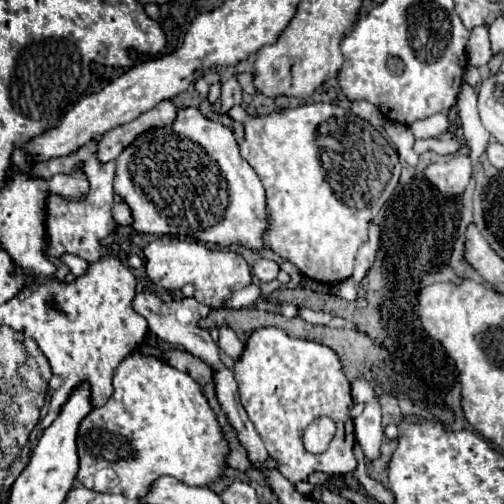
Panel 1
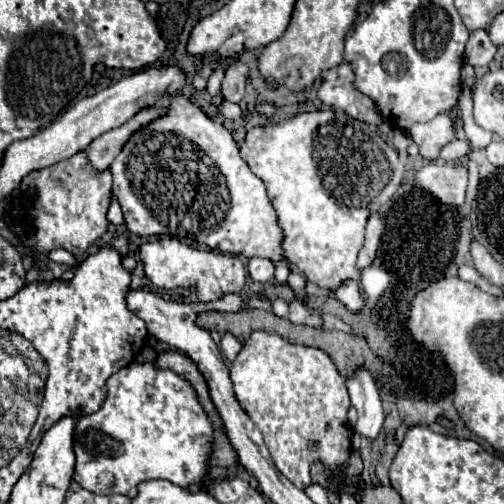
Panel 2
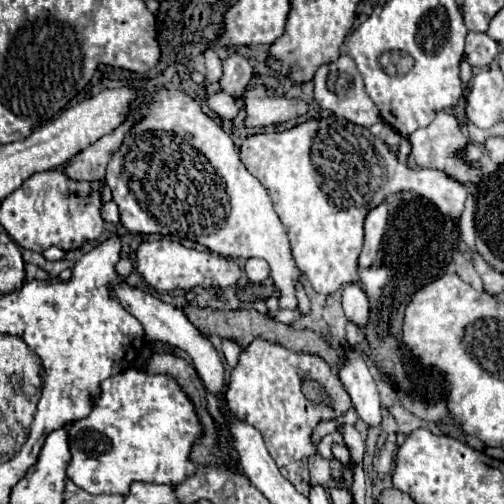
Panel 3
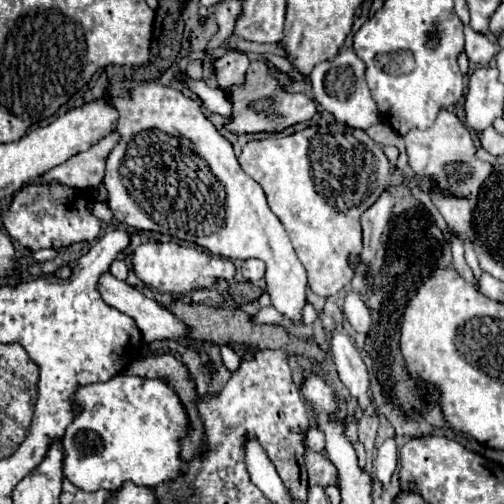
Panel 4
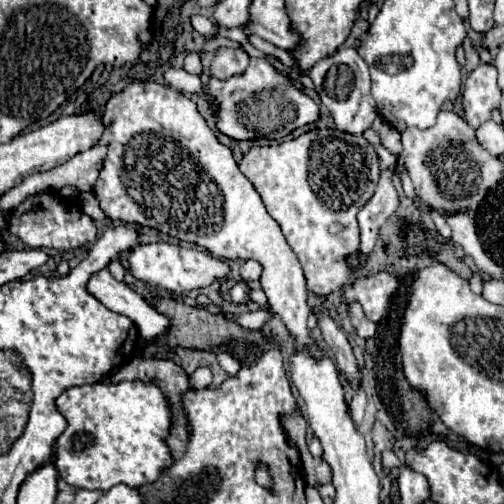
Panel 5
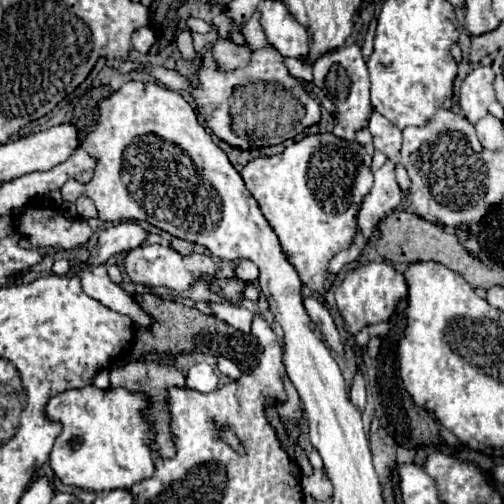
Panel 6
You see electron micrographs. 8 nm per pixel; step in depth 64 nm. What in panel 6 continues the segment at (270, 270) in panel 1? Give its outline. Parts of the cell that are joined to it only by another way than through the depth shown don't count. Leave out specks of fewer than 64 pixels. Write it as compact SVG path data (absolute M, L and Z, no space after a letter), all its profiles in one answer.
M240 260L240 262L236 264L236 268L234 268L234 274L236 274L236 278L242 280L242 282L252 282L252 280L258 278L258 268L256 268L256 264L250 262L250 260Z

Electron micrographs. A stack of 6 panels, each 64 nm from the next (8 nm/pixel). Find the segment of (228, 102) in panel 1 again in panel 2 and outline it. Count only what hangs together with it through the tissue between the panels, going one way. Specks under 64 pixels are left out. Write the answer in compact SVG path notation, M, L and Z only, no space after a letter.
M234 60L226 68L226 76L222 82L222 96L230 102L240 102L246 90L248 80L248 66L242 60Z

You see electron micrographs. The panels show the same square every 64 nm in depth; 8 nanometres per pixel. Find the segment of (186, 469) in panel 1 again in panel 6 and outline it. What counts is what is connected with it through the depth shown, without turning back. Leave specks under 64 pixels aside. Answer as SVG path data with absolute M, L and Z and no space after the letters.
M84 386L52 396L44 406L44 414L62 424L62 432L58 434L50 456L54 476L58 476L62 484L86 492L130 488L134 482L152 476L156 456L150 452L148 442L154 438L154 432L142 418L144 406L140 394L132 394L124 388L100 390Z

